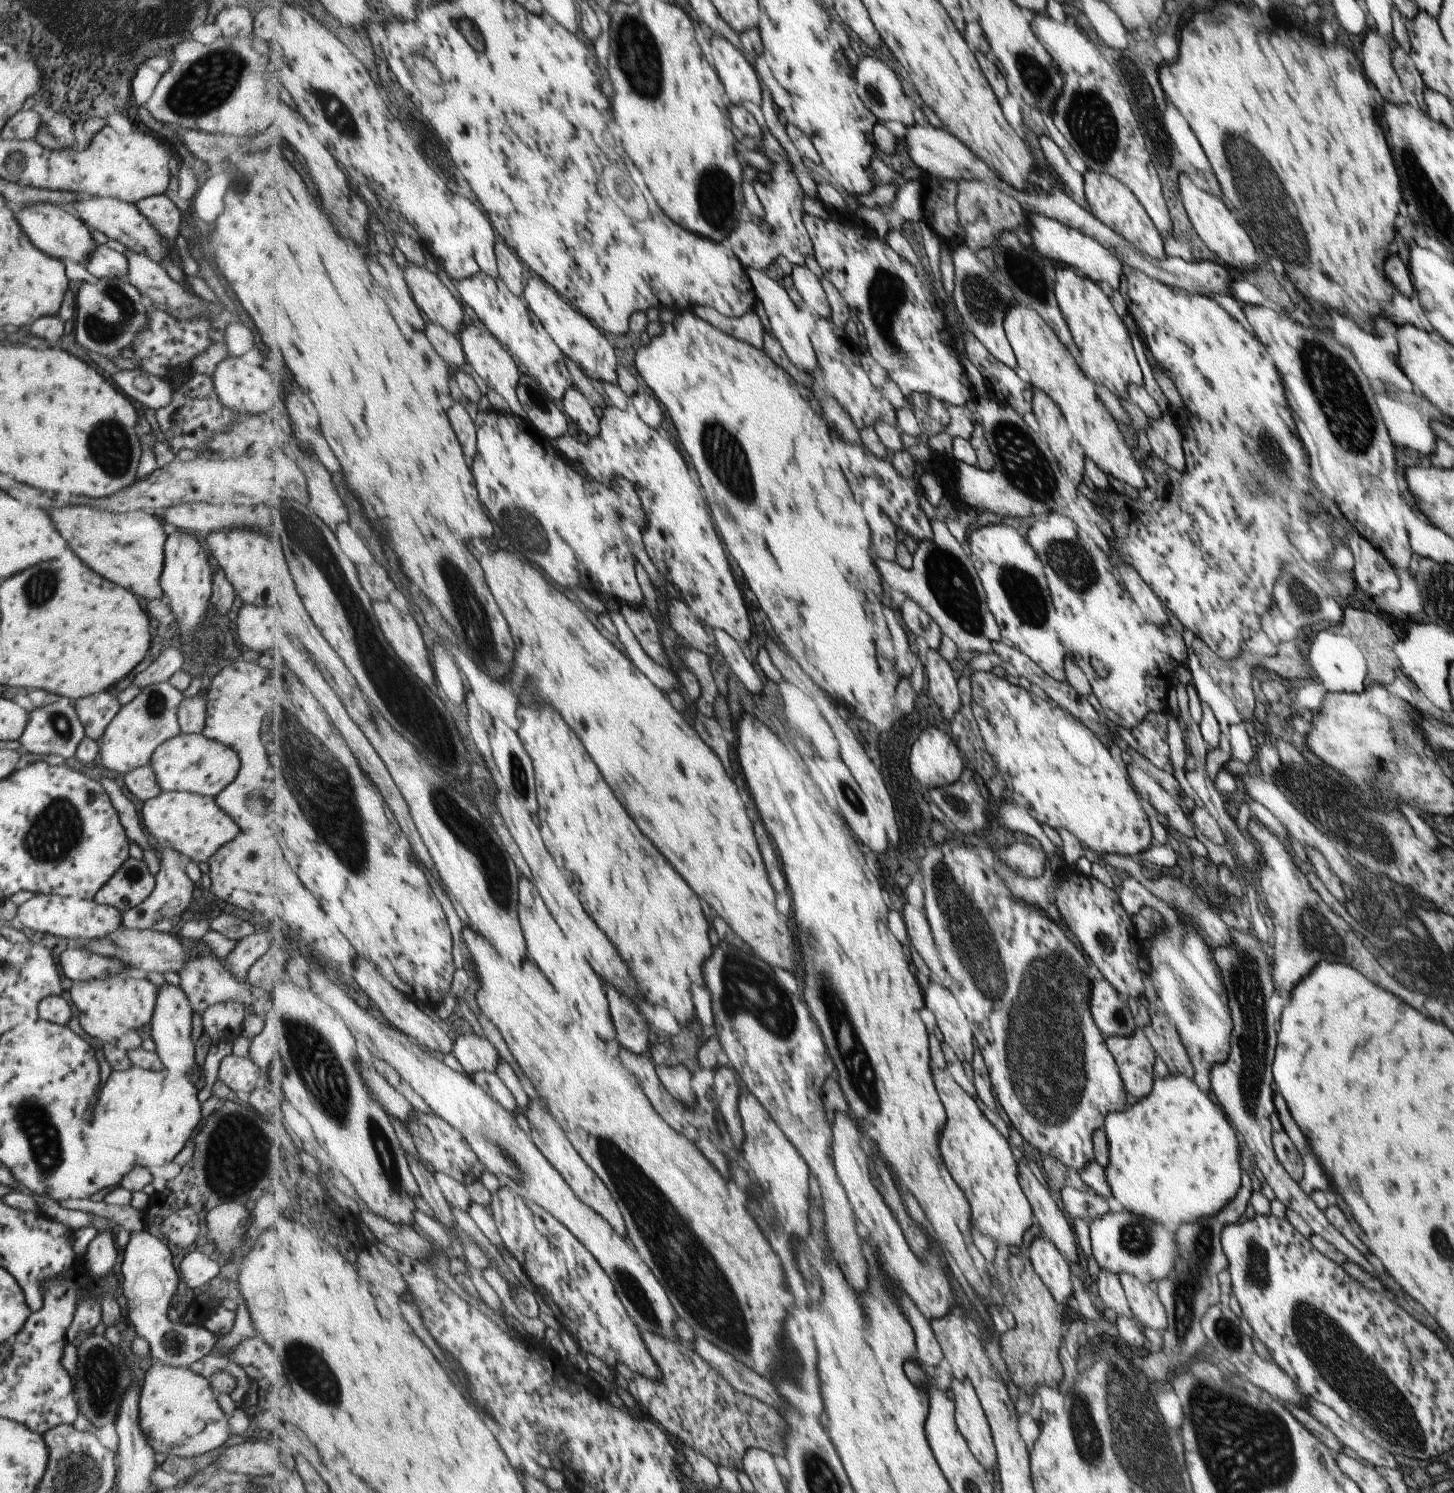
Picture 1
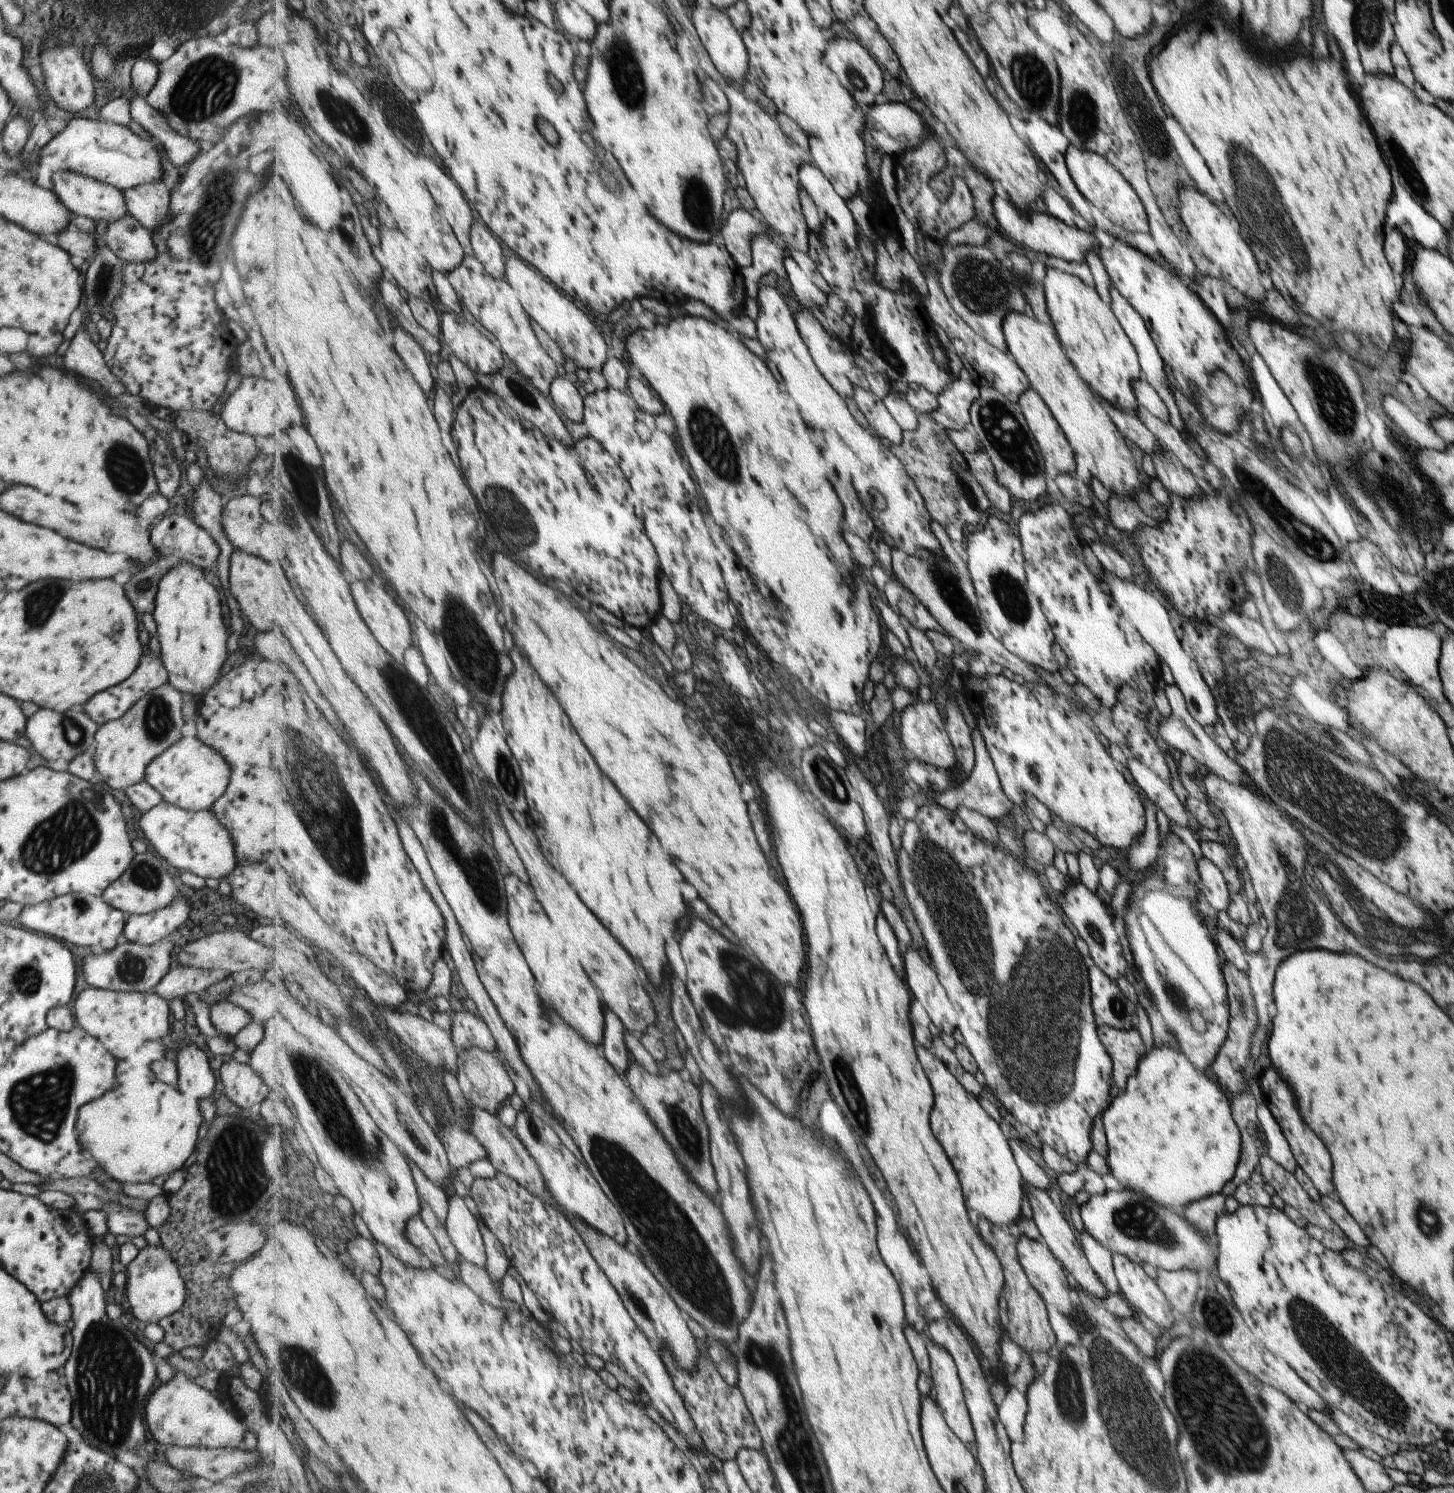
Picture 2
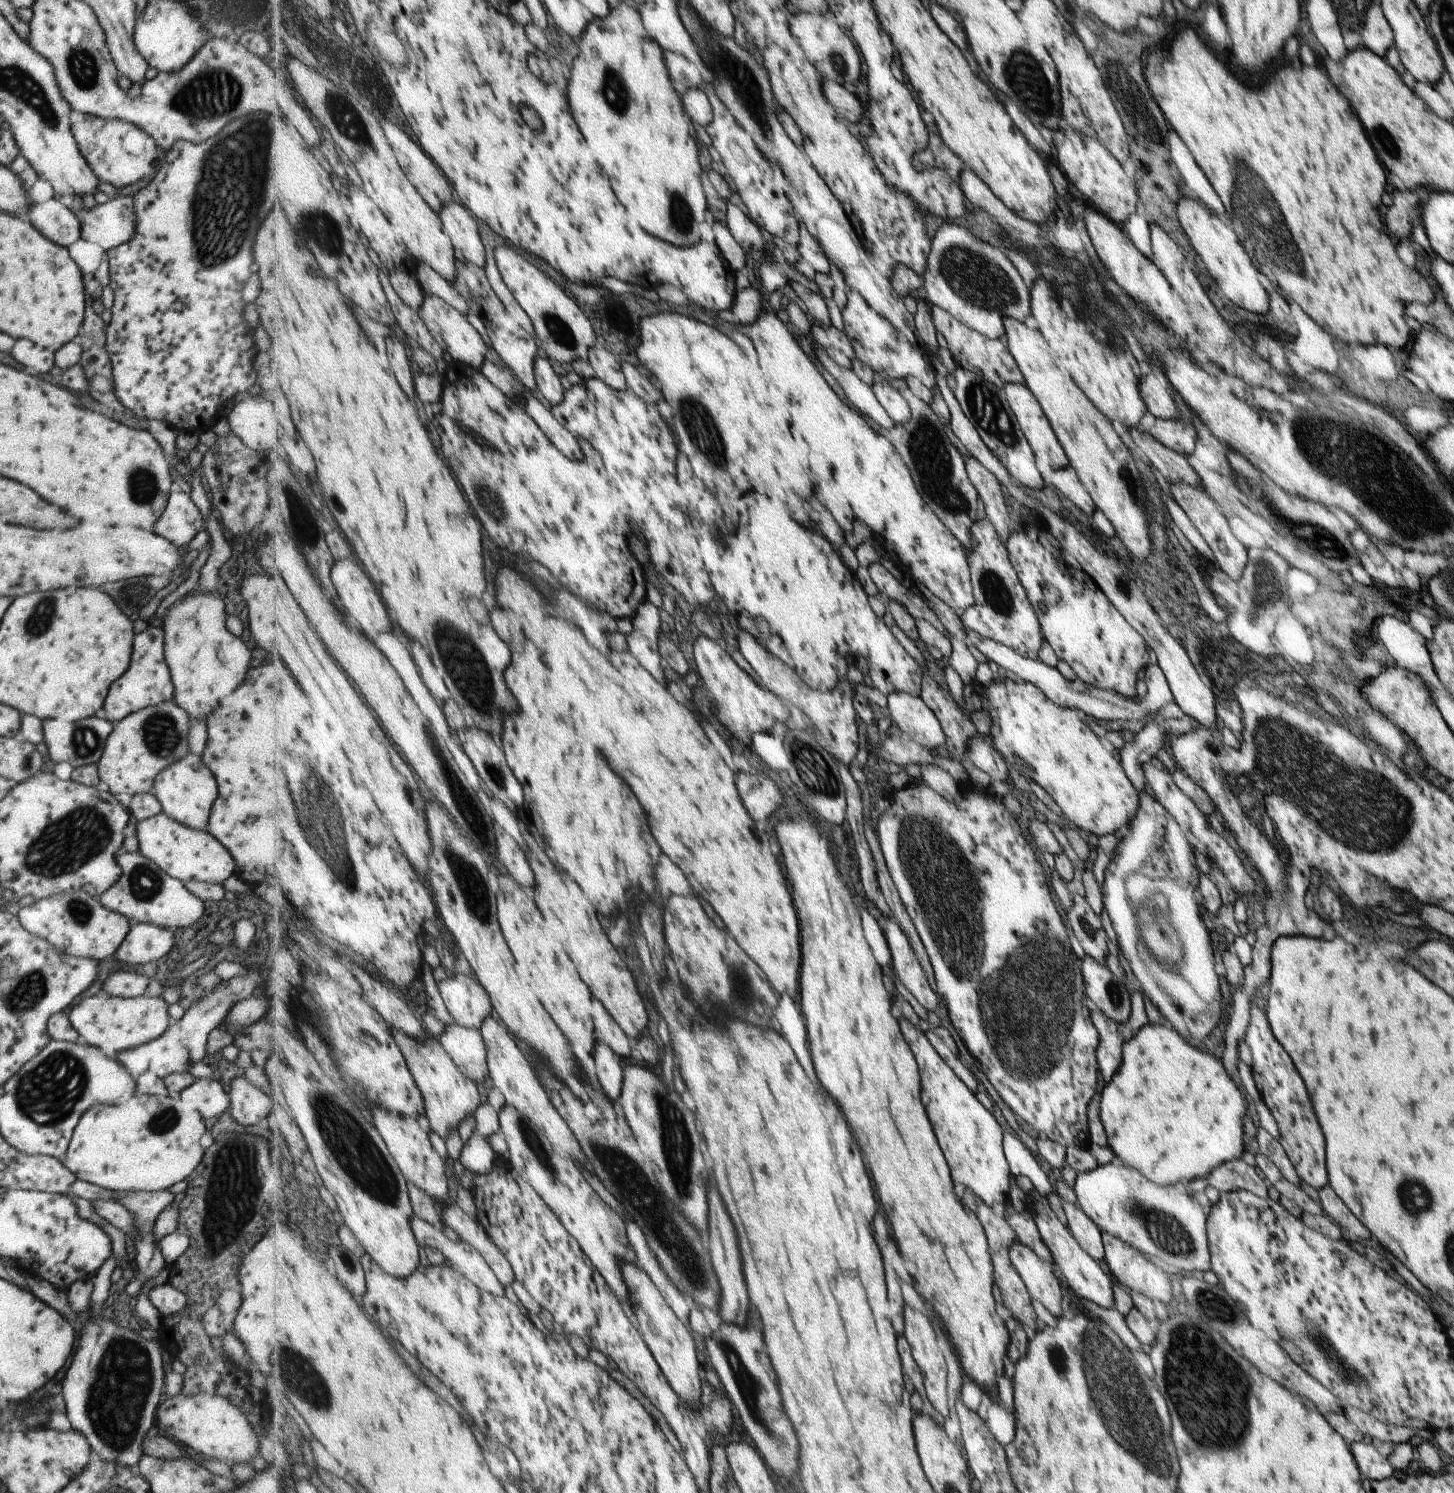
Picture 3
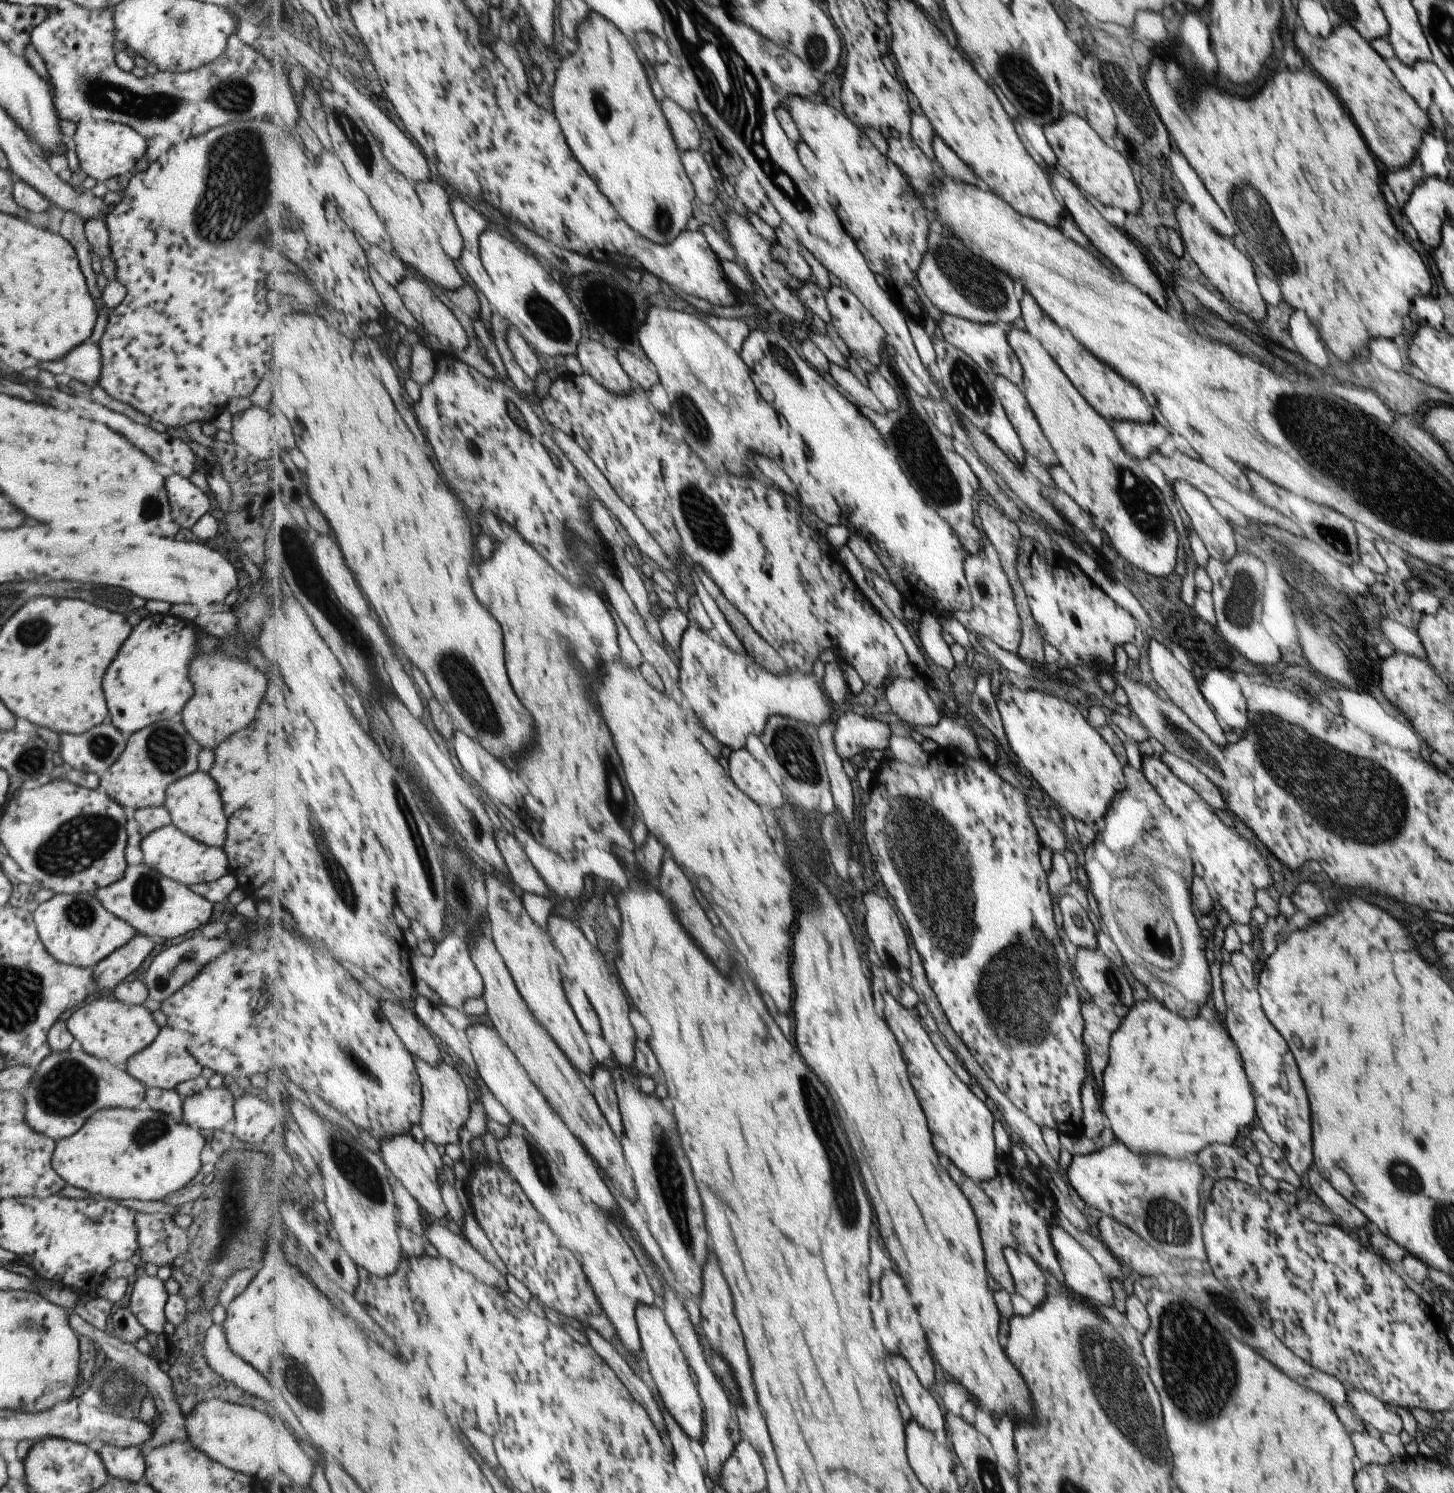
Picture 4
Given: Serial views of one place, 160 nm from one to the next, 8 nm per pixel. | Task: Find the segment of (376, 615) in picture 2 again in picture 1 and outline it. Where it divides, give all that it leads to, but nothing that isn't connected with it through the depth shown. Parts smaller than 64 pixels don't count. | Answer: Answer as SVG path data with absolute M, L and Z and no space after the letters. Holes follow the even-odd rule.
M373 601L381 628L390 640L391 646L406 662L406 665L425 684L437 684L434 666L431 666L429 652L423 640L423 632L417 620L410 613L399 610L389 601Z

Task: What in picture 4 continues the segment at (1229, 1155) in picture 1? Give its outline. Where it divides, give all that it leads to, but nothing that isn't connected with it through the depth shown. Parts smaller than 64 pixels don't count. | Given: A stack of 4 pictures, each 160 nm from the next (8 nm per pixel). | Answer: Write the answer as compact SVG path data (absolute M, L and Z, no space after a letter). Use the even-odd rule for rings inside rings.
M1153 999L1135 1003L1128 1008L1127 1015L1122 1018L1119 1025L1119 1032L1115 1032L1115 1036L1111 1039L1111 1064L1107 1063L1107 1072L1102 1072L1102 1097L1101 1112L1106 1118L1106 1126L1111 1130L1115 1140L1121 1141L1132 1153L1136 1153L1141 1157L1149 1157L1150 1155L1159 1155L1162 1157L1184 1159L1186 1156L1195 1156L1199 1151L1210 1144L1231 1145L1237 1136L1237 1128L1239 1126L1247 1126L1256 1118L1253 1112L1253 1086L1251 1086L1249 1078L1245 1078L1243 1068L1241 1068L1241 1054L1237 1054L1233 1042L1229 1040L1229 1033L1225 1032L1219 1024L1209 1024L1203 1018L1195 1018L1195 1020L1185 1020L1179 1018L1175 1014L1167 1014L1167 1010L1161 1006L1161 1003L1153 1002Z

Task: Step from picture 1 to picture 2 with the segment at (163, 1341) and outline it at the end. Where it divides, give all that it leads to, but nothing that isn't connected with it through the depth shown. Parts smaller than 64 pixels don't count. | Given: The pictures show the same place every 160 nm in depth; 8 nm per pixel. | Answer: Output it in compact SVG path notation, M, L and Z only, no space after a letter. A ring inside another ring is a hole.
M148 1243L138 1250L134 1256L126 1260L126 1279L124 1282L123 1296L125 1308L129 1315L141 1320L145 1324L154 1322L158 1324L164 1316L173 1314L182 1307L186 1288L179 1277L177 1267L171 1258L170 1252L163 1246L152 1246Z

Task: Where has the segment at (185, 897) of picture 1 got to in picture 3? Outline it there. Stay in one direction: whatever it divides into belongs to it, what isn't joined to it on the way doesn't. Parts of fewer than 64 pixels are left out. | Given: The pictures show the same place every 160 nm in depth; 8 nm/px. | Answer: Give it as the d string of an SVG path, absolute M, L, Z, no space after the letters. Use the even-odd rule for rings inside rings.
M130 922L125 938L115 952L117 961L129 965L157 960L173 946L173 931L154 924Z

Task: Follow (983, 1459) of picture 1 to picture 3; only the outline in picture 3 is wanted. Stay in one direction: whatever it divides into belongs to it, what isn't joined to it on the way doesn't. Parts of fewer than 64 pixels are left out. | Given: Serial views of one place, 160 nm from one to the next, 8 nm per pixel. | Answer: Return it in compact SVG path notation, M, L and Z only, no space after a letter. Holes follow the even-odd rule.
M907 1306L905 1312L907 1312L905 1314L907 1338L913 1346L914 1357L924 1376L925 1394L935 1410L947 1419L949 1416L945 1391L947 1369L943 1354L935 1343L935 1328L925 1314L913 1310L911 1306Z

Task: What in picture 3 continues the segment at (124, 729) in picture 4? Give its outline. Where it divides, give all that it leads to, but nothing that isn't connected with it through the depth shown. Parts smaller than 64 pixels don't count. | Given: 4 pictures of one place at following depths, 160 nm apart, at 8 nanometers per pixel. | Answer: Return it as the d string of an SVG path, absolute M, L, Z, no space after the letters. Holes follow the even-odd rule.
M147 628L147 630L143 630L143 634L137 634L133 638L133 652L131 652L129 668L121 678L117 678L109 686L109 692L103 700L103 708L101 708L101 714L99 714L103 719L114 723L131 713L140 711L142 708L172 700L174 686L170 681L167 666L163 662L161 634L161 630Z

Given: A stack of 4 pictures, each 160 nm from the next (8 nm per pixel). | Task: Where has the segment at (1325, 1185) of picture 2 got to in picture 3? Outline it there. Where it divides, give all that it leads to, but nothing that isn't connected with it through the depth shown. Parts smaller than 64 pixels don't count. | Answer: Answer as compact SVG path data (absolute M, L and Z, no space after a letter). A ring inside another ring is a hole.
M1250 1001L1250 1018L1246 1028L1244 1042L1252 1054L1250 1073L1261 1101L1268 1108L1279 1130L1279 1144L1283 1147L1289 1162L1293 1165L1297 1176L1316 1191L1328 1185L1323 1152L1323 1136L1317 1126L1315 1114L1311 1112L1311 1104L1303 1082L1297 1072L1293 1072L1293 1064L1289 1056L1283 1052L1276 1038L1271 1034L1266 1016Z

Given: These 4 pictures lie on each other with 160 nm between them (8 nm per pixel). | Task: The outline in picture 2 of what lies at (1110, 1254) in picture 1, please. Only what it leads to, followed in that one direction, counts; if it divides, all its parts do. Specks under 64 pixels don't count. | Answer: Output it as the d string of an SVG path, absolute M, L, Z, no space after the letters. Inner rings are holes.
M1125 1188L1119 1192L1106 1190L1102 1195L1090 1196L1087 1203L1079 1208L1079 1214L1084 1231L1111 1255L1123 1255L1139 1266L1149 1264L1162 1272L1211 1270L1214 1259L1209 1252L1207 1236L1185 1217L1155 1204L1139 1193Z

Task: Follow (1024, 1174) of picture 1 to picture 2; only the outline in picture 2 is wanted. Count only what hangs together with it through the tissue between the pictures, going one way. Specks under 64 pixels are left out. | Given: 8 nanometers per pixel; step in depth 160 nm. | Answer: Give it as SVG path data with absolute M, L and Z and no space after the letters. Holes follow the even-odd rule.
M1026 1184L1024 1195L1032 1210L1032 1221L1035 1223L1039 1232L1040 1241L1043 1242L1062 1263L1062 1267L1066 1268L1067 1274L1072 1276L1073 1280L1079 1285L1079 1288L1084 1290L1084 1294L1092 1298L1103 1300L1106 1297L1105 1289L1101 1286L1101 1282L1099 1282L1093 1270L1091 1270L1081 1250L1080 1242L1077 1241L1075 1234L1073 1234L1073 1230L1069 1228L1069 1224L1067 1224L1061 1212L1057 1210L1055 1204L1049 1199L1047 1193L1045 1193L1044 1190L1035 1188L1032 1184Z

